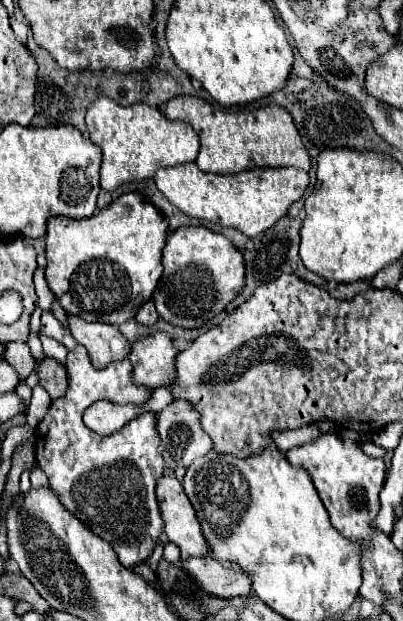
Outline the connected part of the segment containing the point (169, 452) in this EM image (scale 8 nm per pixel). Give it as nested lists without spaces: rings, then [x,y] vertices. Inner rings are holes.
[[[184,401],[170,403],[156,415],[156,431],[168,469],[176,469],[178,465],[188,467],[212,449],[212,439],[204,435],[196,413],[192,413],[192,407]]]

